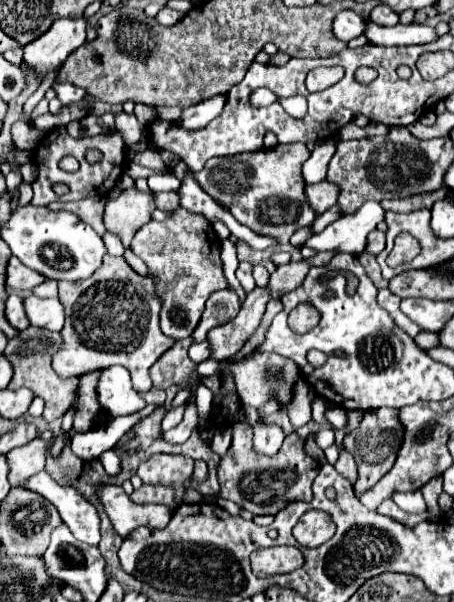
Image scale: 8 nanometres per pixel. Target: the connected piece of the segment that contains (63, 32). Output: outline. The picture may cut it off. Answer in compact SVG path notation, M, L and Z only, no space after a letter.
M86 17L58 19L36 41L24 47L24 63L38 75L60 67L66 57L86 41Z

